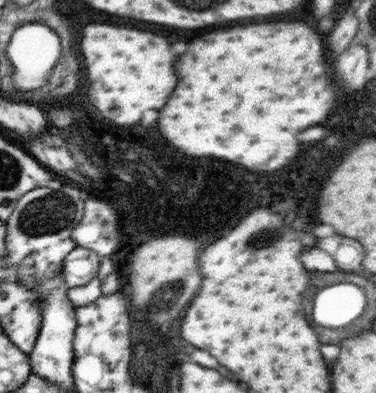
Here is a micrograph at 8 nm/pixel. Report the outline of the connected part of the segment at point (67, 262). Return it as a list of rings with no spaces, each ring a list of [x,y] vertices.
[[[80,246],[72,250],[64,259],[63,269],[61,270],[67,288],[88,284],[97,276],[100,261],[101,256],[92,250]]]

